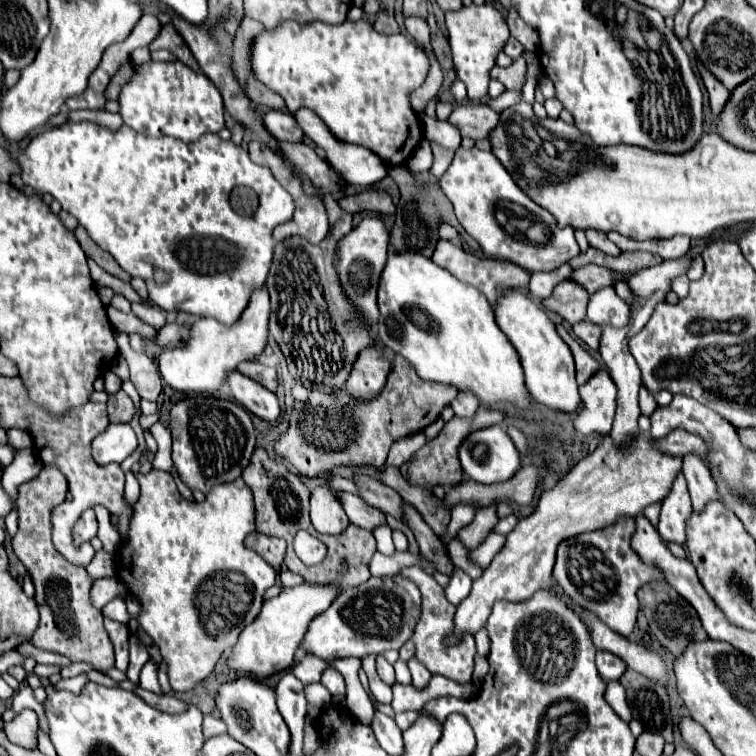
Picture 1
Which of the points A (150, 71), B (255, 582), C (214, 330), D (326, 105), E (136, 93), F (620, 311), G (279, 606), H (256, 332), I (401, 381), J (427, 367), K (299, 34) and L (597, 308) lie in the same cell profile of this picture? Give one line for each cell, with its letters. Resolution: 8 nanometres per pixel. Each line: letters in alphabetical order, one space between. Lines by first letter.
A E
B
C H
D K
F L
G
I
J

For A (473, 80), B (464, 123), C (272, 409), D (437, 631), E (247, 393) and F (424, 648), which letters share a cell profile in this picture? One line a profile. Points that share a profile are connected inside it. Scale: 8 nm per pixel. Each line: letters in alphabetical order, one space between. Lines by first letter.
A
B
C E
D F

